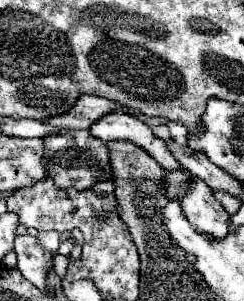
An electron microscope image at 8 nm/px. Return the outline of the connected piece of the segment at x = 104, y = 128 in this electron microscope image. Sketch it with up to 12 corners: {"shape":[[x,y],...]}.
{"shape":[[129,113],[103,115],[89,131],[133,141],[167,171],[181,167],[165,143]]}

